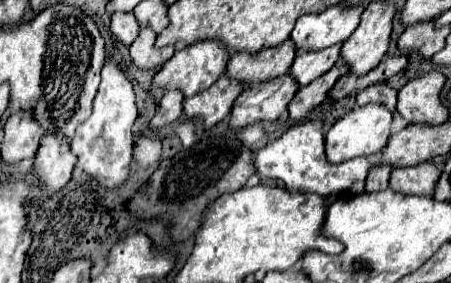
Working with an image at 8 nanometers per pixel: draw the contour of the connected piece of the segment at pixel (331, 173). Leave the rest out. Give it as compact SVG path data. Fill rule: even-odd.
M306 118L298 124L292 124L280 138L268 142L256 154L256 174L272 180L280 180L286 184L288 190L314 190L316 194L330 196L330 194L360 194L364 190L364 182L368 170L372 168L370 158L354 158L350 162L332 164L324 154L324 124L320 118L312 120Z

